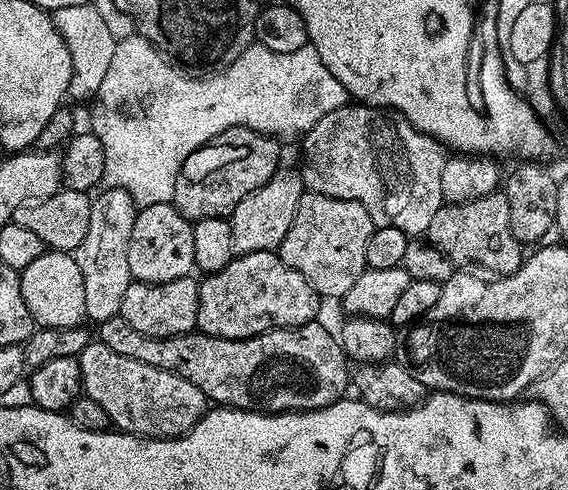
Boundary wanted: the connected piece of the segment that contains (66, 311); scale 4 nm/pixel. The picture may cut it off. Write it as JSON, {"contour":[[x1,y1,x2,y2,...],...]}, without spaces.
{"contour":[[46,249,31,265,21,271,23,301,31,309,37,327,79,327,86,322,83,305,83,273,79,273,76,258,68,251]]}

